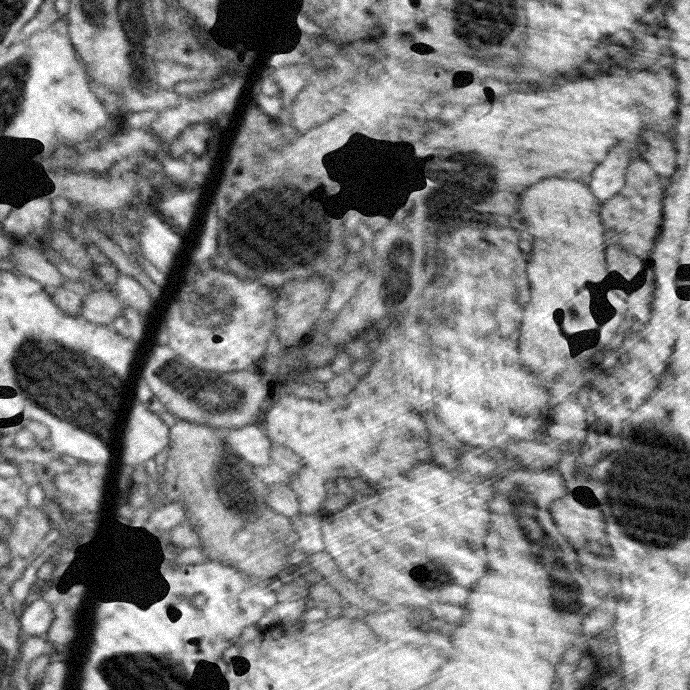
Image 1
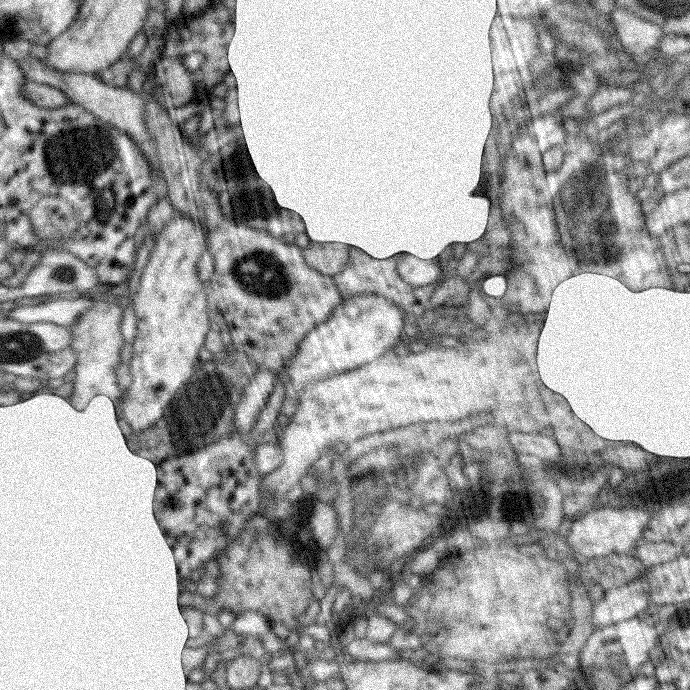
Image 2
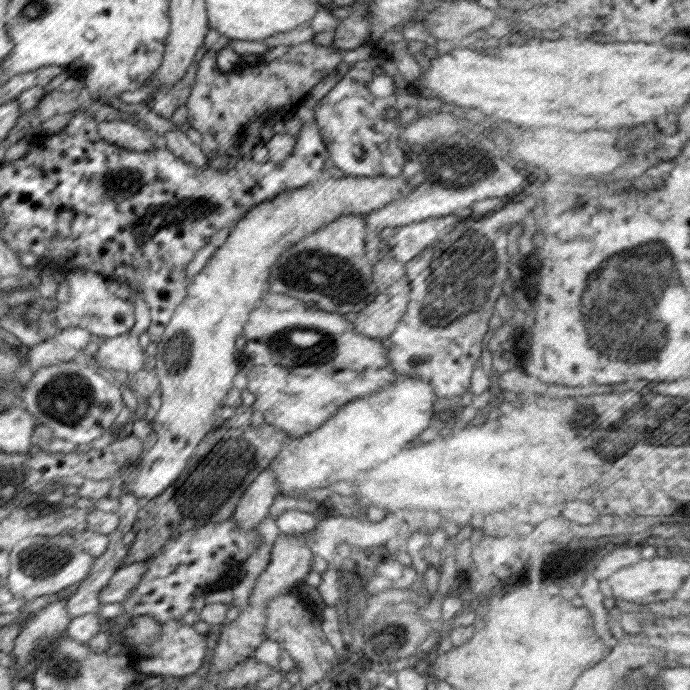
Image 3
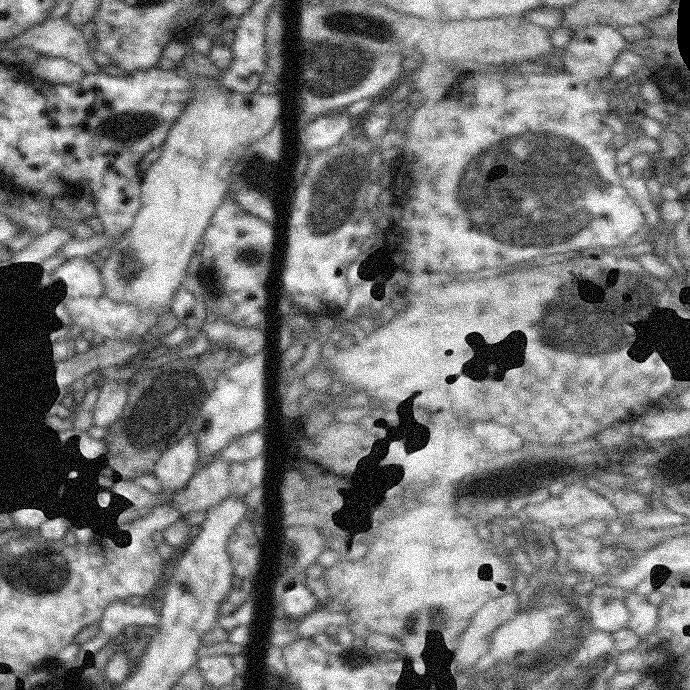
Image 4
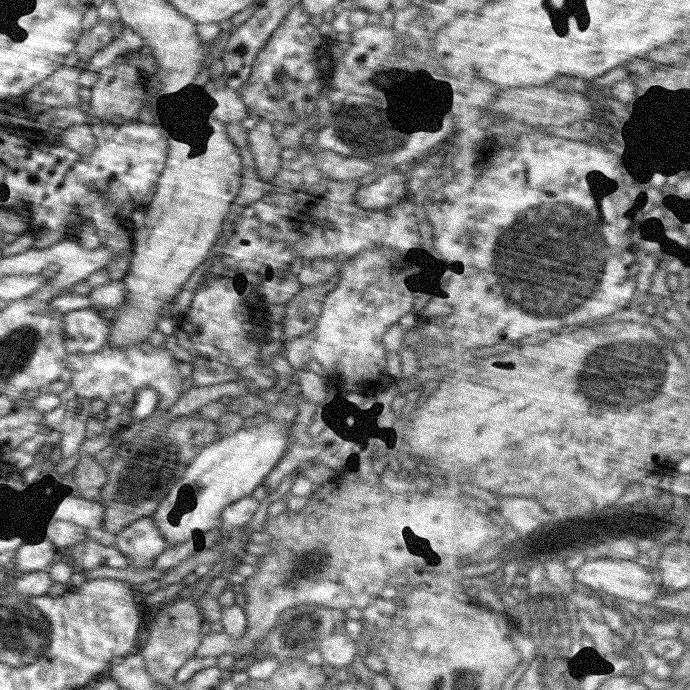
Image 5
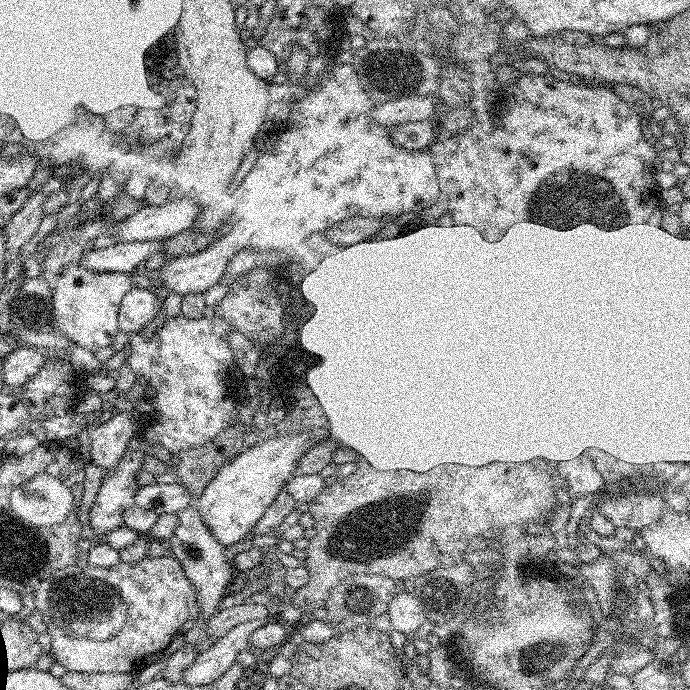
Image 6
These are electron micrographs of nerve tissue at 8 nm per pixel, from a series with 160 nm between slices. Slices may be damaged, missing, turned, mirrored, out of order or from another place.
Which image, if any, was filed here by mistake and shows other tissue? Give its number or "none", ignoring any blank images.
1

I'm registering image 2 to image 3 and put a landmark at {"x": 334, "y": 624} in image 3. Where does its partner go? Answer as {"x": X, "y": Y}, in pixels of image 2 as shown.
{"x": 313, "y": 564}

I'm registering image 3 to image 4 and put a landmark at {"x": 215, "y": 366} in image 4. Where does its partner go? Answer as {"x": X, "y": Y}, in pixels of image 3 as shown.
{"x": 263, "y": 443}

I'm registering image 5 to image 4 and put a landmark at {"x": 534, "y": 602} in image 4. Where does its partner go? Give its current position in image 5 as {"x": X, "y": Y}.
{"x": 546, "y": 677}

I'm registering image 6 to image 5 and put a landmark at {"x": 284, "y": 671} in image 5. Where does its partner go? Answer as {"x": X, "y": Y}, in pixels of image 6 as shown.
{"x": 352, "y": 634}

